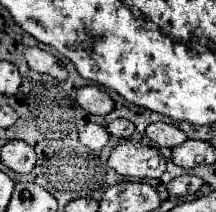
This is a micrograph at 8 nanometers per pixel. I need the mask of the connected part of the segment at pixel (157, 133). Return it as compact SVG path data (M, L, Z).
M152 123L146 127L146 137L158 145L158 147L176 147L180 143L184 143L188 137L184 131L180 131L176 125L172 123Z

